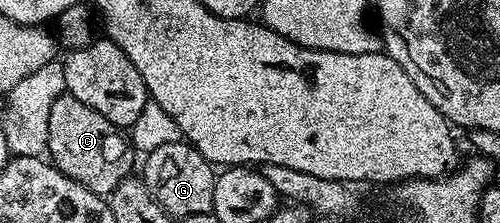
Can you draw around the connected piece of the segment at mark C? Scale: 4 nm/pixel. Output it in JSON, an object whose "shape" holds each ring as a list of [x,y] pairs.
{"shape":[[[63,94],[51,104],[46,148],[48,159],[65,176],[72,178],[72,182],[80,182],[80,186],[92,190],[92,194],[109,198],[116,186],[135,171],[134,152],[126,136],[127,133],[108,122],[104,114],[96,114],[92,106],[84,106],[80,98]]]}

